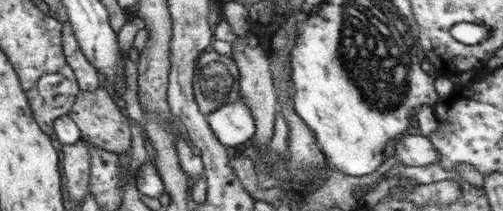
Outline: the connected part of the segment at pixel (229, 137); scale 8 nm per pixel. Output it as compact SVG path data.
M242 96L222 105L207 117L217 139L227 147L240 148L253 138L256 131L253 113Z

